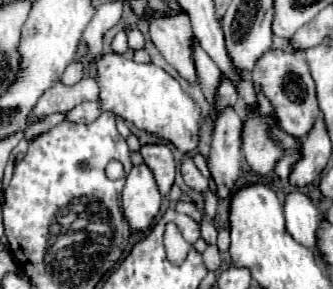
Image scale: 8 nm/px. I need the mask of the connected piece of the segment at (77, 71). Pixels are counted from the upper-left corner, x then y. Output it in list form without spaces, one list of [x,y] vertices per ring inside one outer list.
[[[79,42],[79,50],[75,52],[75,58],[73,58],[73,62],[69,62],[69,64],[67,64],[67,68],[65,68],[63,76],[61,76],[61,82],[63,82],[63,84],[67,84],[67,86],[73,86],[73,84],[77,84],[77,82],[83,78],[85,70],[83,70],[83,66],[81,66],[81,58],[83,58],[85,54],[87,54],[85,42]]]

